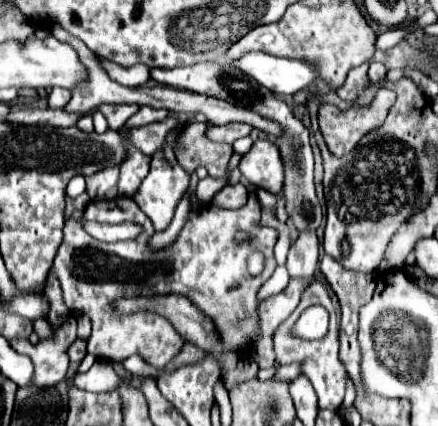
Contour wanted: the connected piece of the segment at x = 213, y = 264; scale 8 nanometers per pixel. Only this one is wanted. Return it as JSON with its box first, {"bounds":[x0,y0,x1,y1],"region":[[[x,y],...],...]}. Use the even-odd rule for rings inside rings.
{"bounds":[51,193,277,367],"region":[[[249,193],[249,199],[239,209],[221,209],[215,205],[201,205],[197,211],[189,213],[189,219],[177,237],[177,241],[163,251],[149,251],[147,239],[153,235],[153,225],[149,217],[131,201],[131,197],[115,197],[91,201],[83,219],[97,223],[123,223],[131,221],[143,227],[143,233],[135,239],[119,243],[101,243],[85,233],[81,221],[69,219],[63,229],[63,247],[59,247],[51,273],[59,279],[63,287],[63,301],[69,313],[83,313],[93,323],[93,335],[89,337],[87,351],[97,359],[125,361],[131,355],[143,357],[153,367],[163,367],[173,359],[183,347],[181,335],[167,323],[167,319],[153,313],[133,313],[117,315],[113,303],[127,295],[187,295],[205,315],[209,315],[225,343],[225,349],[239,349],[249,337],[257,337],[257,291],[275,271],[273,245],[277,241],[277,231],[271,227],[257,227],[259,221],[259,201]],[[239,231],[249,231],[253,241],[247,245],[235,245],[233,237]],[[249,251],[261,251],[265,257],[263,271],[259,275],[249,275],[243,265],[243,255]]]}

